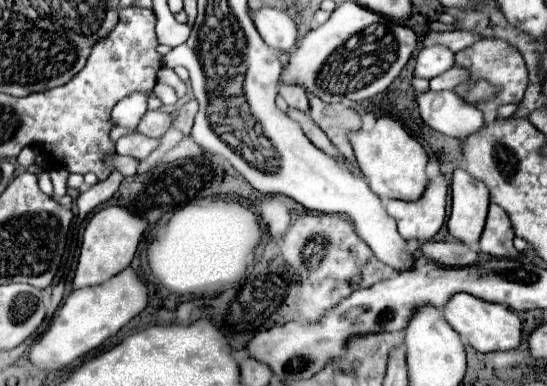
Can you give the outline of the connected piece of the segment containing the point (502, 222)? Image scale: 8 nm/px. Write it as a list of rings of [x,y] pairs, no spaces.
[[[490,204],[486,226],[480,236],[480,252],[504,254],[504,258],[512,258],[518,254],[518,250],[512,246],[512,238],[514,230],[508,214],[500,206]]]

